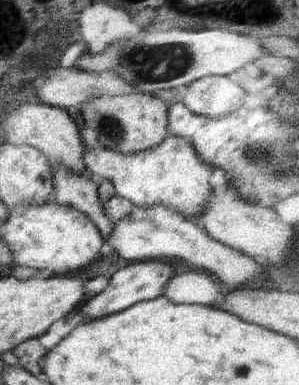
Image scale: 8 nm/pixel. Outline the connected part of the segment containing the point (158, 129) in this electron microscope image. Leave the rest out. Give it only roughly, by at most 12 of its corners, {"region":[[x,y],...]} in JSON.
{"region":[[142,94],[90,98],[86,127],[122,154],[162,144],[169,106]]}

